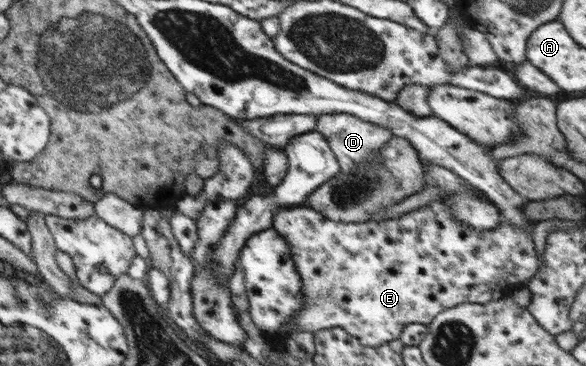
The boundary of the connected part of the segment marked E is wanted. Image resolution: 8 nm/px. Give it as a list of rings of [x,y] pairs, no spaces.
[[[444,199],[434,200],[428,206],[419,207],[411,212],[402,214],[395,218],[377,221],[366,221],[362,223],[345,223],[336,222],[326,218],[322,213],[310,207],[296,206],[293,208],[282,208],[280,211],[276,211],[273,214],[273,227],[279,232],[280,237],[284,237],[287,243],[290,245],[290,252],[295,262],[296,268],[300,273],[303,280],[303,300],[305,304],[299,314],[290,316],[291,322],[283,324],[282,331],[290,332],[316,332],[322,330],[322,328],[332,328],[334,326],[340,326],[346,330],[350,336],[358,338],[364,346],[382,346],[387,342],[396,340],[403,331],[403,328],[407,324],[430,324],[438,313],[450,307],[462,304],[463,302],[471,302],[478,304],[486,304],[501,297],[502,288],[507,284],[524,284],[530,285],[532,278],[537,274],[539,270],[538,254],[534,247],[534,241],[530,233],[525,233],[522,229],[515,227],[508,221],[504,221],[501,216],[501,221],[497,227],[490,230],[479,232],[473,226],[459,223],[453,214],[449,211],[449,208],[445,205]]]

